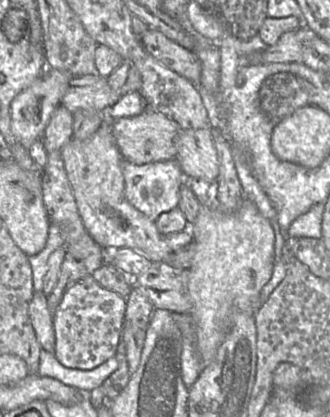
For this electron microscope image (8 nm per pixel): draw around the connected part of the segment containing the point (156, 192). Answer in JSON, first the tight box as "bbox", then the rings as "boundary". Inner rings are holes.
{"bbox":[121,156,186,222],"boundary":[[[122,156],[121,164],[125,181],[125,197],[131,205],[155,222],[162,213],[179,204],[180,189],[186,178],[176,159],[136,165]]]}

